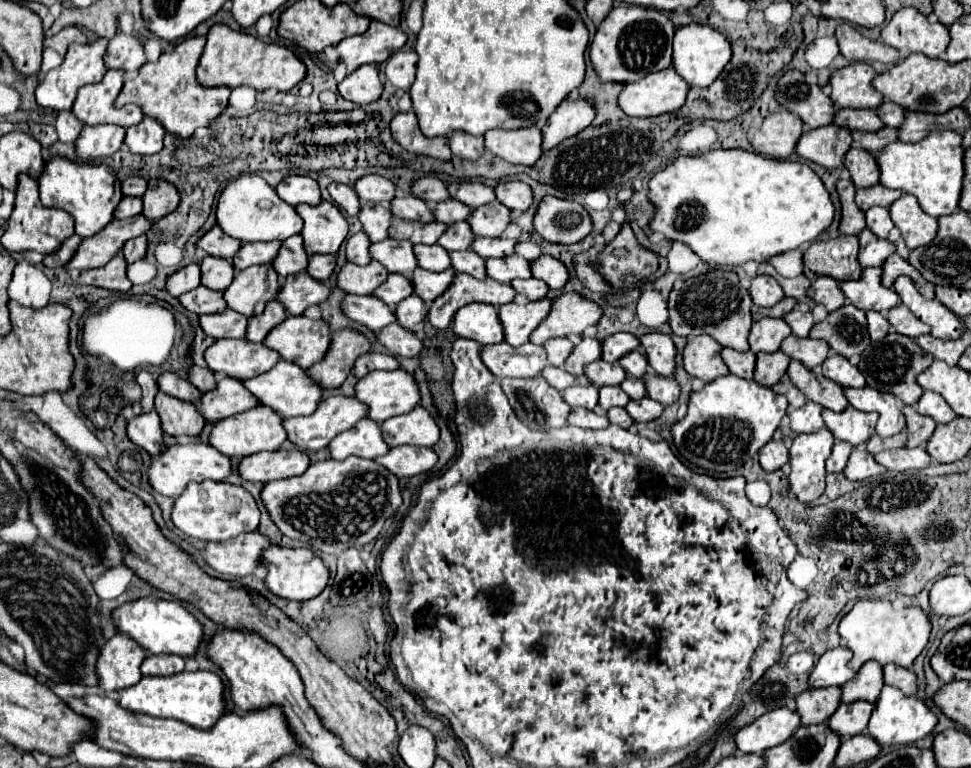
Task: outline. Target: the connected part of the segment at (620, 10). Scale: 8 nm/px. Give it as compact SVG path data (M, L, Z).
M618 6L600 24L590 44L590 60L598 78L604 82L636 82L650 72L670 66L672 36L674 24L662 12L640 6Z

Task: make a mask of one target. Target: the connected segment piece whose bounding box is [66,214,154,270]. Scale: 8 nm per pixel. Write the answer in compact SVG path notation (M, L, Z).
M136 214L128 220L114 220L110 222L100 234L94 234L92 238L84 238L80 244L80 250L72 258L72 262L66 266L78 268L78 270L88 270L88 268L100 268L106 266L118 252L122 252L122 246L146 234L152 228L152 220L144 218L144 214Z

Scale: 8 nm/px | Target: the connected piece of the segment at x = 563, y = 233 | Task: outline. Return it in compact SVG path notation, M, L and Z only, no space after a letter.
M546 196L534 216L536 232L554 244L576 244L592 232L592 218L574 200Z

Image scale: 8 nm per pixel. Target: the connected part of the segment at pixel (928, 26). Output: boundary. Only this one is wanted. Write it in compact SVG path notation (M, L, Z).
M900 8L882 30L882 40L902 54L922 52L930 58L940 58L950 42L948 28L930 20L916 8Z

